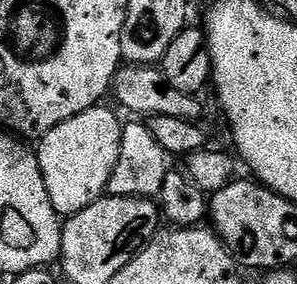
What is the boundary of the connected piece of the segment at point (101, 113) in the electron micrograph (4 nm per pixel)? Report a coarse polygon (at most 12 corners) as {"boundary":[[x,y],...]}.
{"boundary":[[91,108],[39,141],[61,218],[108,191],[122,120]]}

